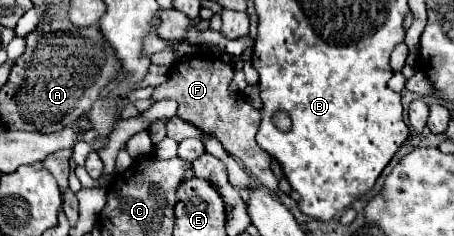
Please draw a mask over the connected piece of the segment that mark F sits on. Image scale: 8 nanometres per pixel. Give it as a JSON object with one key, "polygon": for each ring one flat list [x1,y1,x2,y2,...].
{"polygon":[[192,57,188,61,180,61,172,67,172,73,166,83,158,85,152,99,176,99,178,101,178,117,196,125,208,135,214,135,222,147,232,155,238,157,244,167,270,191,284,195,278,187,278,179,270,169,270,157,264,153,256,141,254,135,260,125,260,111,248,105,246,97,242,93,232,93,230,83,234,77,232,65,220,61,220,59,206,59,206,57]]}

